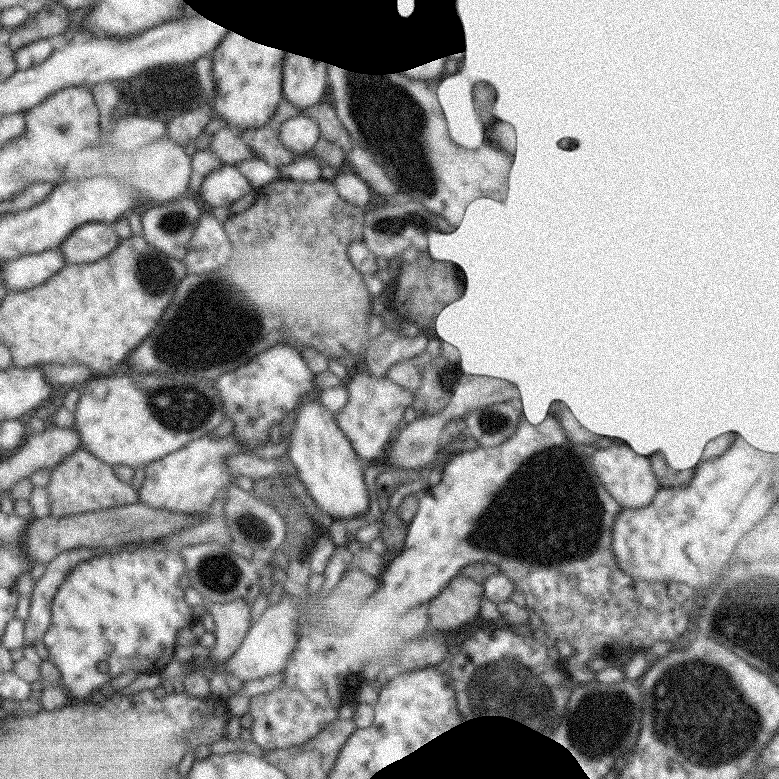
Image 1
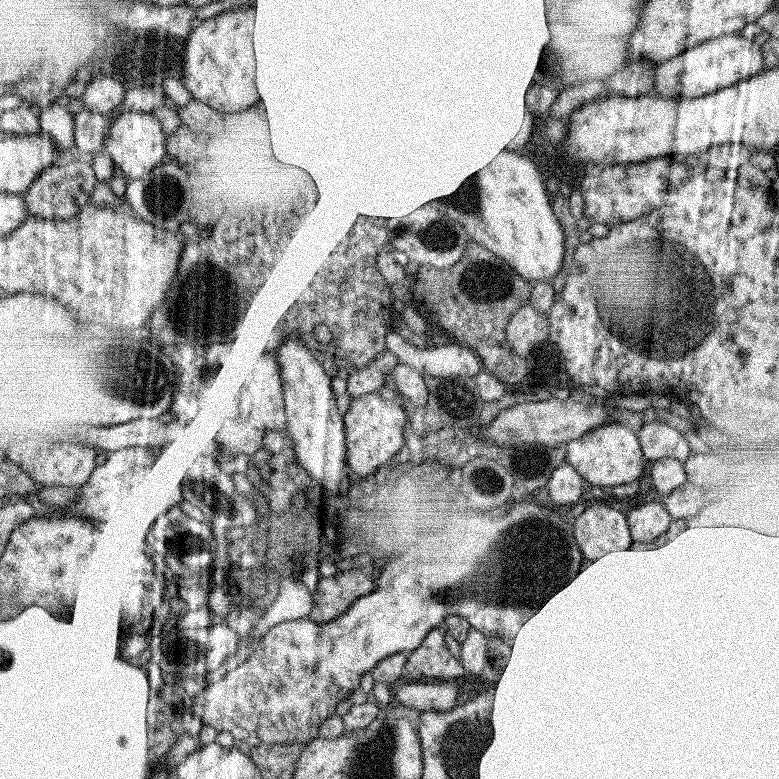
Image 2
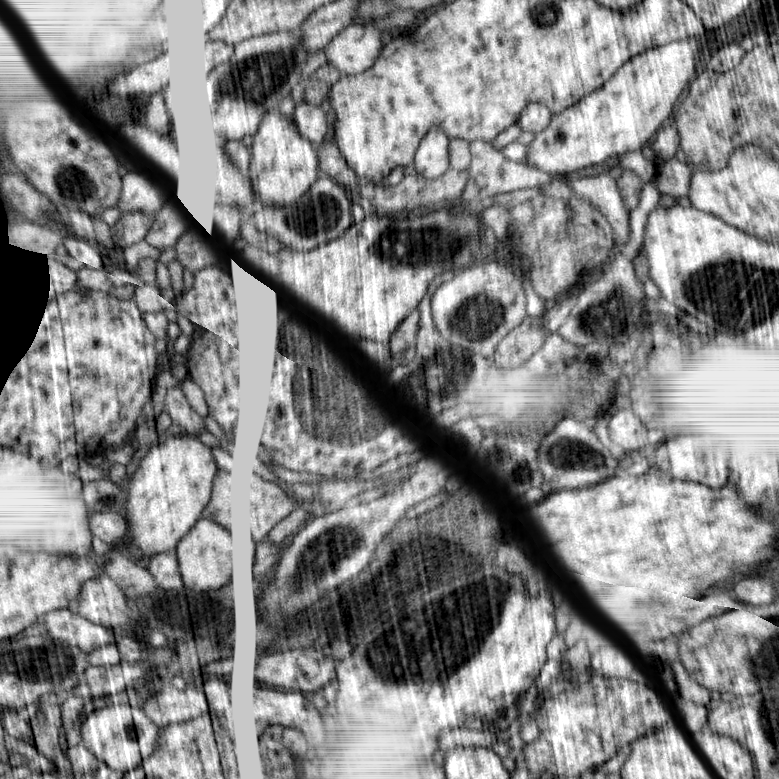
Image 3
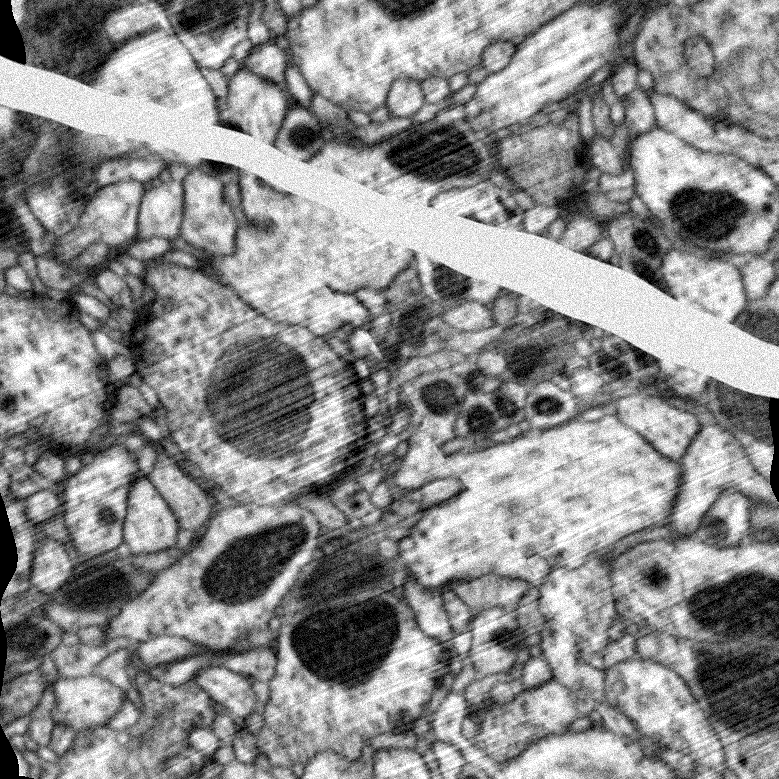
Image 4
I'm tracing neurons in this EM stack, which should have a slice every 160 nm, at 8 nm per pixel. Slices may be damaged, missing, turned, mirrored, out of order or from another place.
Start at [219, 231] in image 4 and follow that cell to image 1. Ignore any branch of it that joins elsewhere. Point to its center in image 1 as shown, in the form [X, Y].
[162, 170]

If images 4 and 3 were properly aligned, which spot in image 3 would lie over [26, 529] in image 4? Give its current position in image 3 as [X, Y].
[69, 550]

